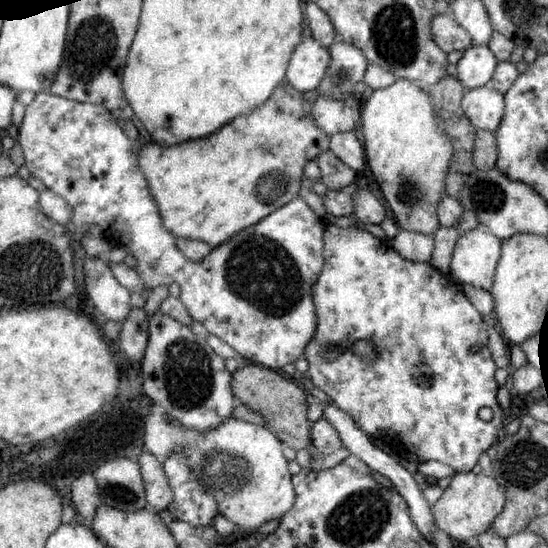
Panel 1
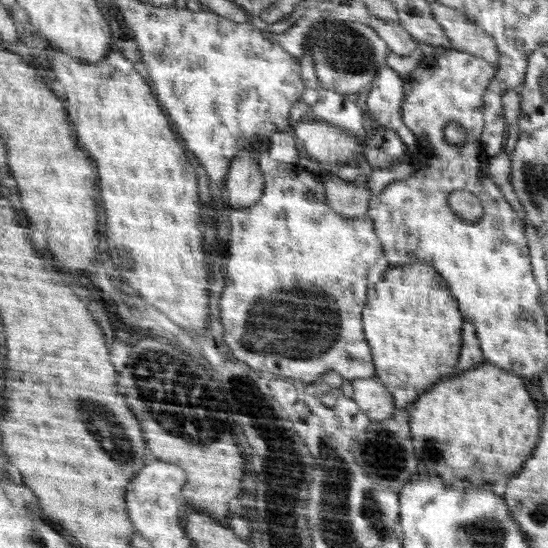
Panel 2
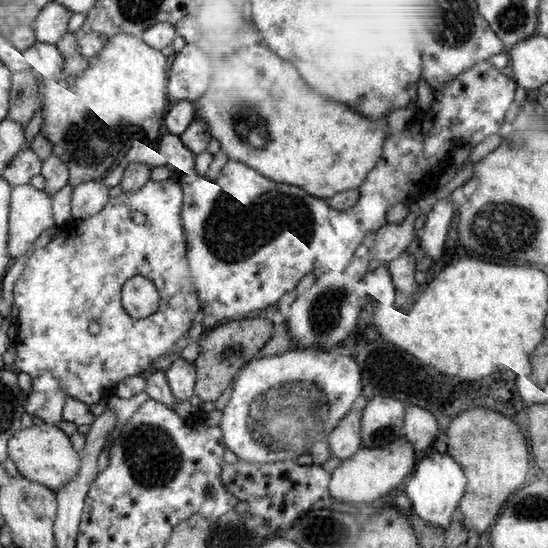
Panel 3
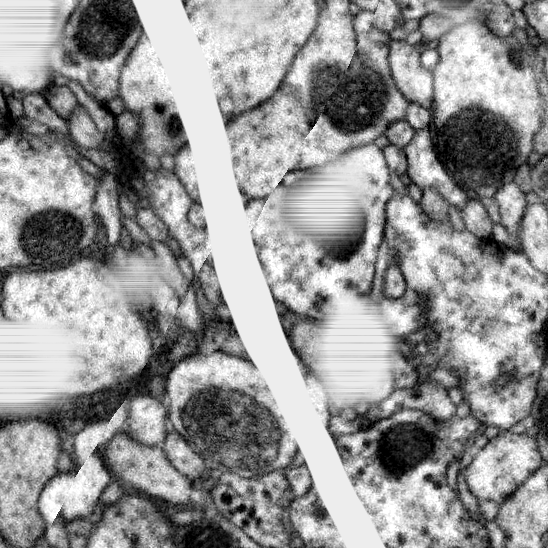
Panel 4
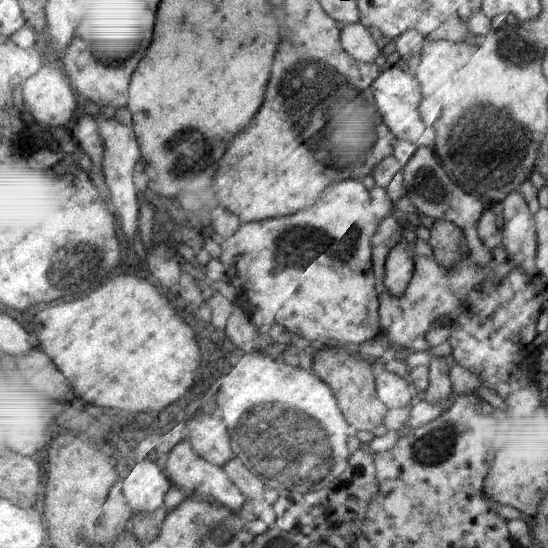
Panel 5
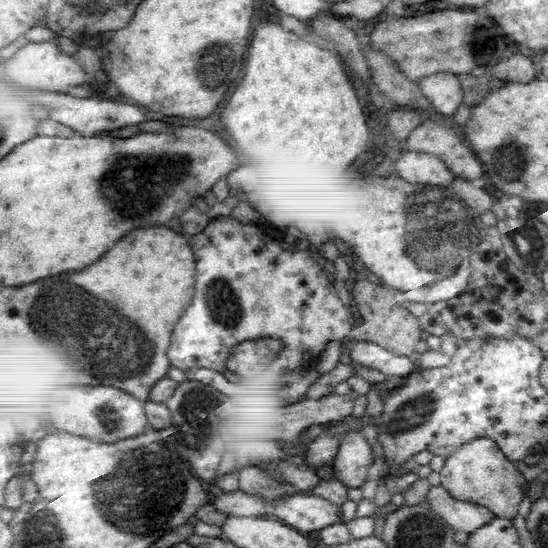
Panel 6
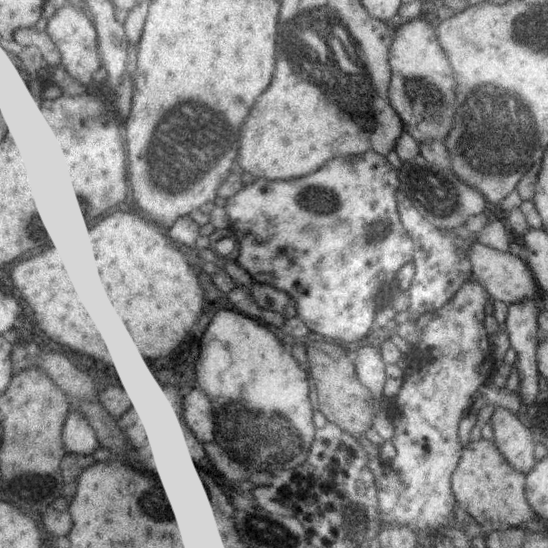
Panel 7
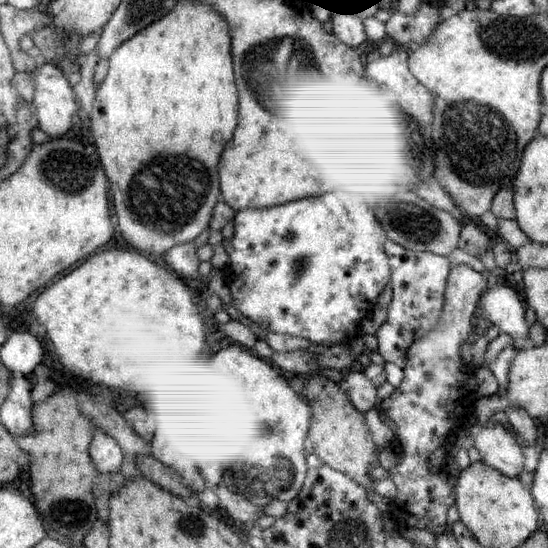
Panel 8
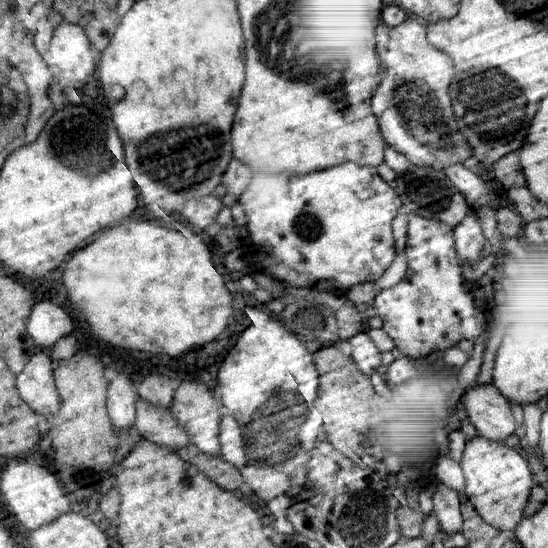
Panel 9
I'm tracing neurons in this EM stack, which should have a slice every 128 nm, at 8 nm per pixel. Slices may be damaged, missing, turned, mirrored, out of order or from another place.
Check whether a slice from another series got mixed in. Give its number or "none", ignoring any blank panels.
2

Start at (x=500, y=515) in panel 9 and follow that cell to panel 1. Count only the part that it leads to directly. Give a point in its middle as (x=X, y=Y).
(x=473, y=504)

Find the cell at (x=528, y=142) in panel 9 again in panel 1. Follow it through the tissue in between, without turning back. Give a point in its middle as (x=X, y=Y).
(x=533, y=270)

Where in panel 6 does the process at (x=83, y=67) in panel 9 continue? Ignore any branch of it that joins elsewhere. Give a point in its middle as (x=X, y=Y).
(x=40, y=66)

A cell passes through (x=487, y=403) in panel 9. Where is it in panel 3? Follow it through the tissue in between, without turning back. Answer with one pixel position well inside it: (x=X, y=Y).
(x=29, y=509)

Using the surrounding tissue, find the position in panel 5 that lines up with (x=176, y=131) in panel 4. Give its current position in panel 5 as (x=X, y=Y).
(x=193, y=145)

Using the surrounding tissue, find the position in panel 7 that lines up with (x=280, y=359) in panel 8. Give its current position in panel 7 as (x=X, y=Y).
(x=294, y=325)

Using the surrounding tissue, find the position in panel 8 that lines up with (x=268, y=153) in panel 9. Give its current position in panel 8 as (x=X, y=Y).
(x=261, y=191)

